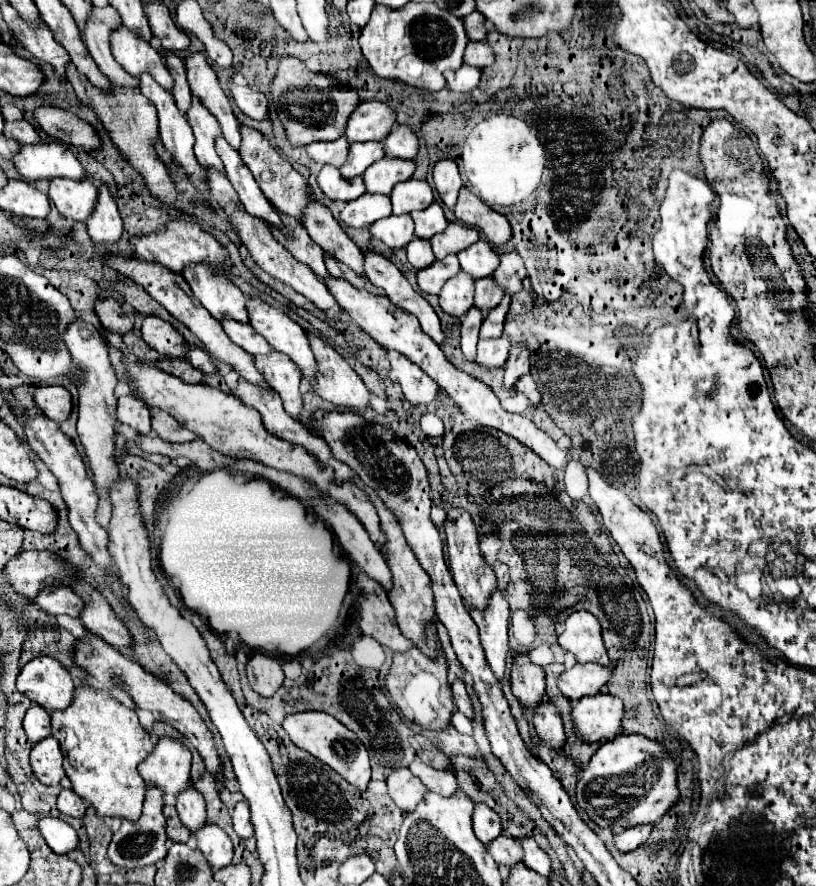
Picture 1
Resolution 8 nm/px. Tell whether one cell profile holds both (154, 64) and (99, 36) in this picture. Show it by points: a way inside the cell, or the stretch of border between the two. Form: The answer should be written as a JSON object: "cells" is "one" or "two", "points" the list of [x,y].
{"cells":"two","points":[[122,25],[111,34],[110,45],[112,53],[114,53],[115,60],[123,66],[124,71],[127,71],[131,76],[139,77]]}

